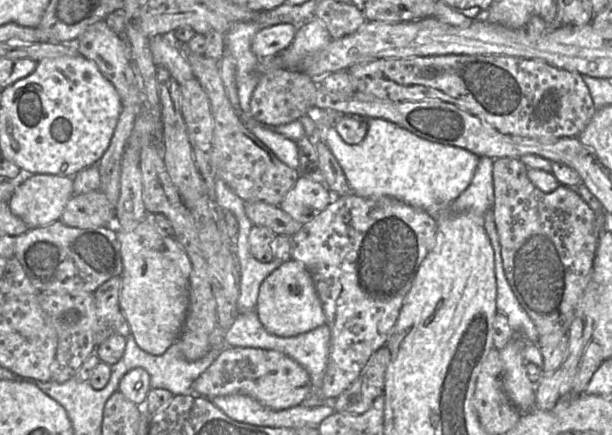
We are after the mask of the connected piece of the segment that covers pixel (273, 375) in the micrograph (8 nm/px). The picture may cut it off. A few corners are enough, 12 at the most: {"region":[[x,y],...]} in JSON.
{"region":[[224,347],[191,386],[241,394],[273,410],[313,391],[275,350]]}

